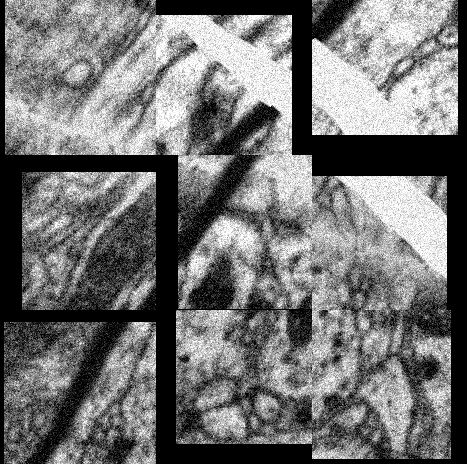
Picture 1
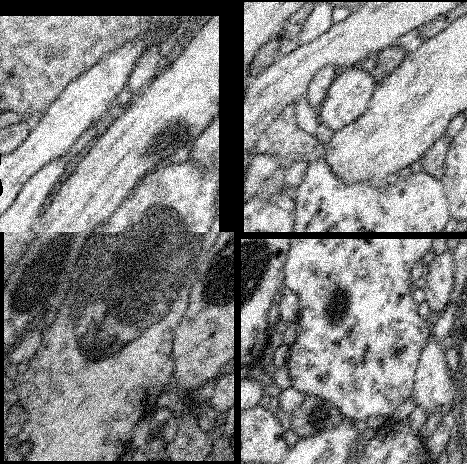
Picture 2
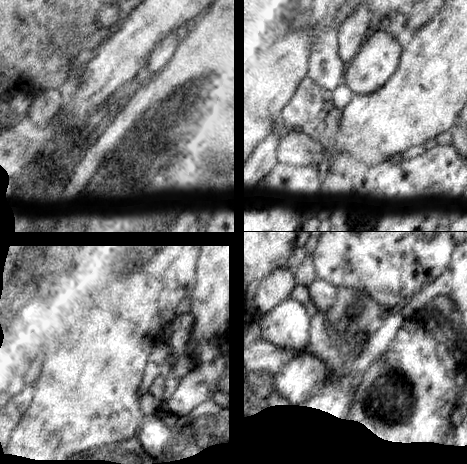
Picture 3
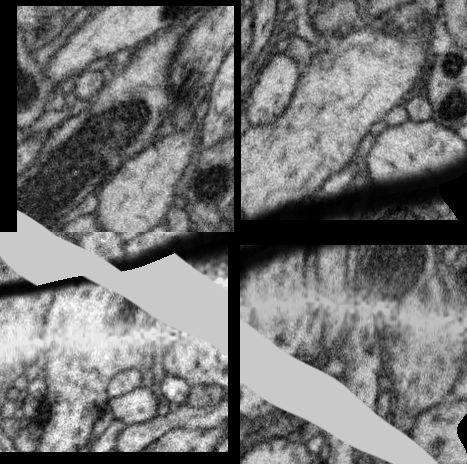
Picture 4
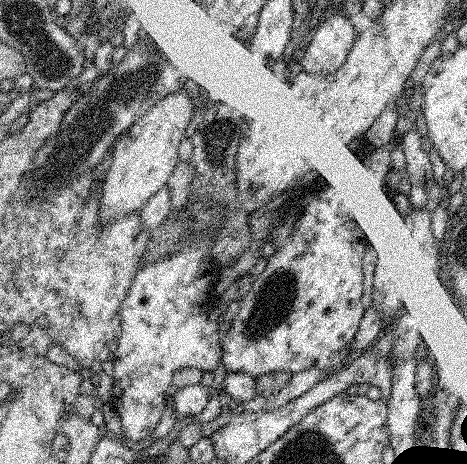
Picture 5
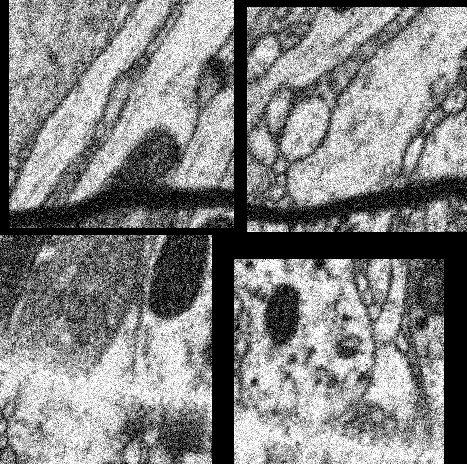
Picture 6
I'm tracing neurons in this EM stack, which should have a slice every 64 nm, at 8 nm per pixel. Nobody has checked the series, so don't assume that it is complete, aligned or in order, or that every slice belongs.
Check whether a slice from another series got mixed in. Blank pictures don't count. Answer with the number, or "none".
none

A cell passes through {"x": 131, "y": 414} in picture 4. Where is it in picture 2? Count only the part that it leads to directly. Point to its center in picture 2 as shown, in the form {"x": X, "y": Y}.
{"x": 256, "y": 436}

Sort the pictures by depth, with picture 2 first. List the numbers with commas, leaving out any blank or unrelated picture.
2, 6, 3, 1, 4, 5

